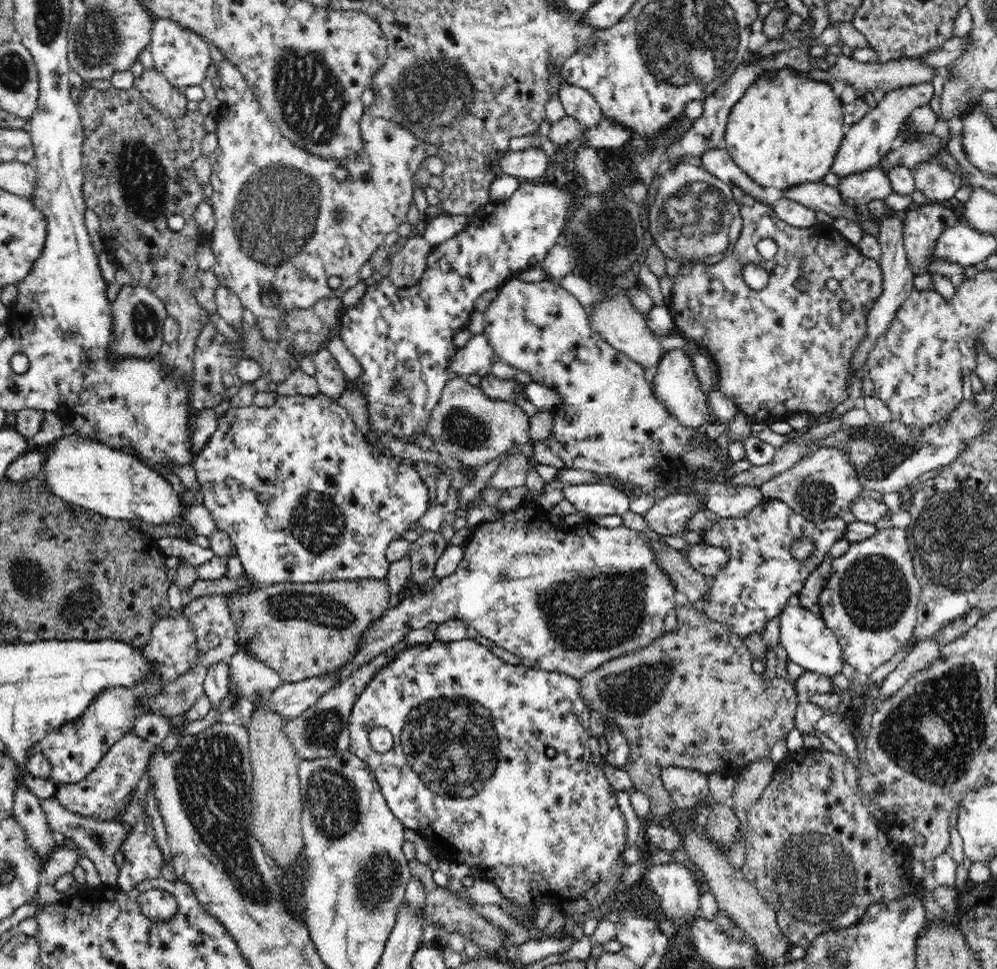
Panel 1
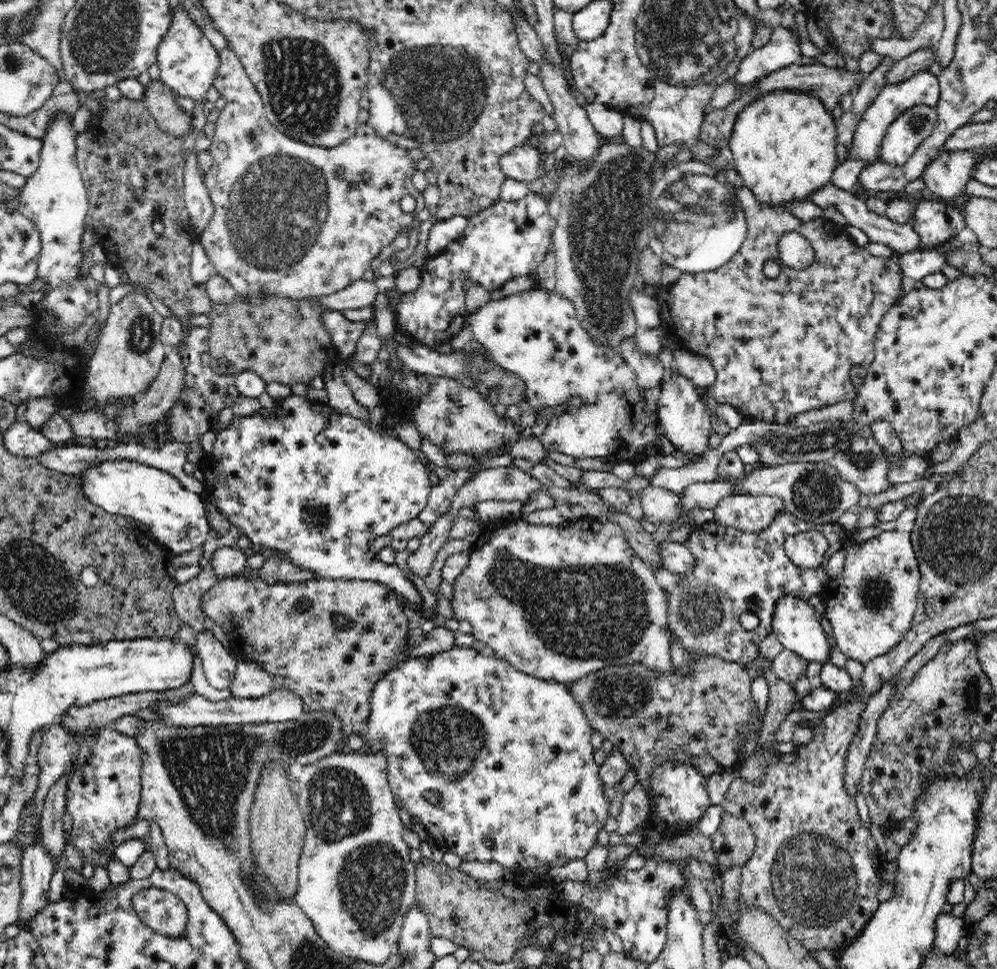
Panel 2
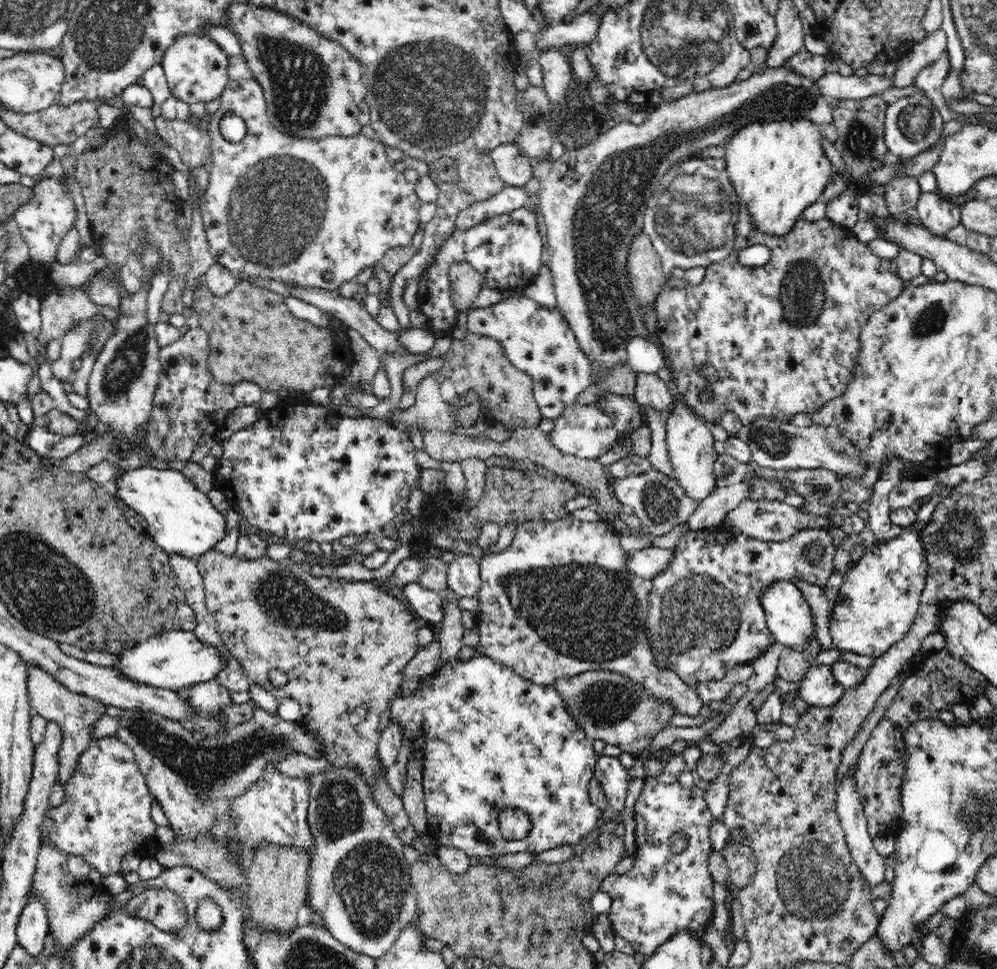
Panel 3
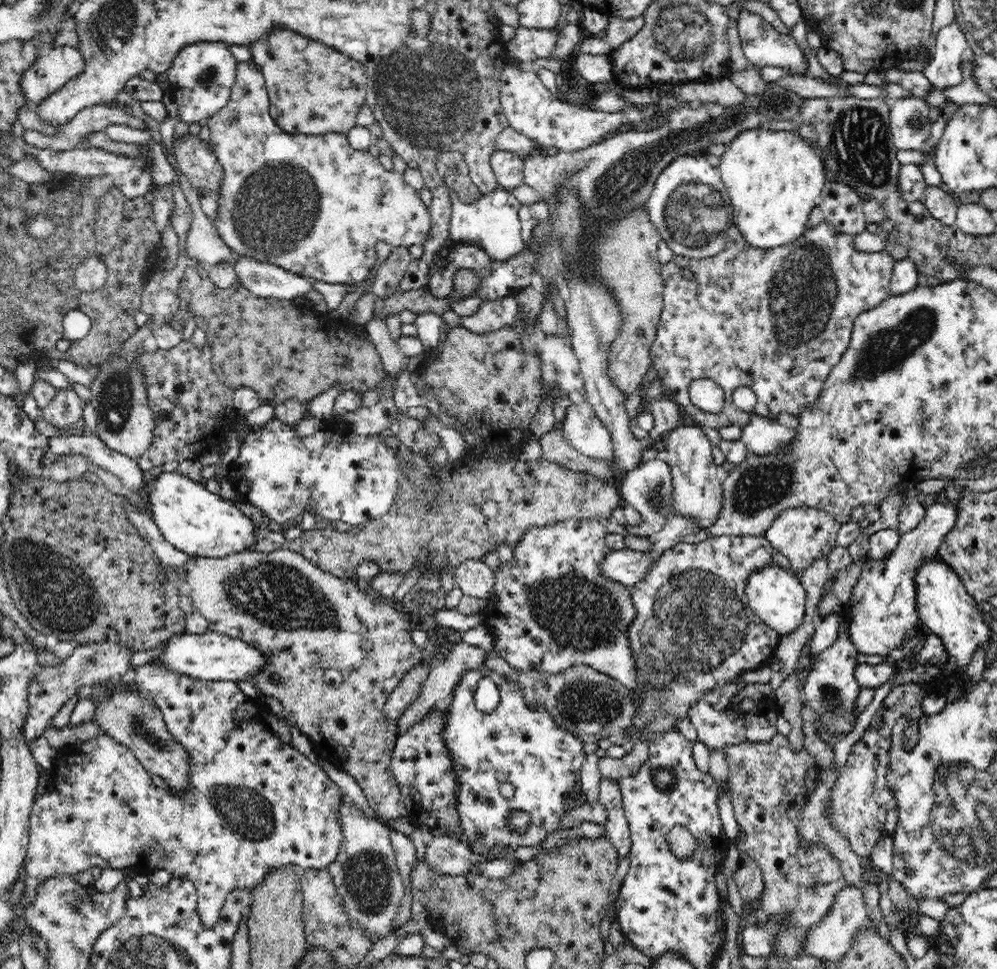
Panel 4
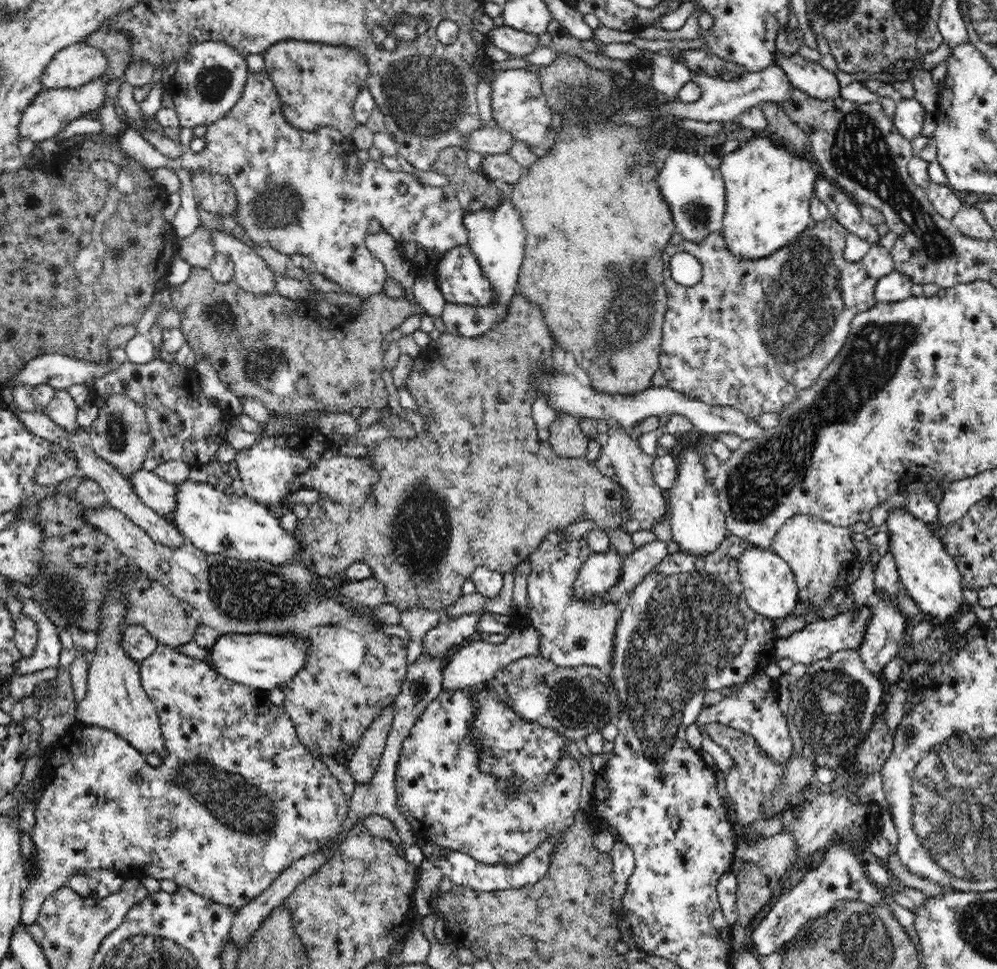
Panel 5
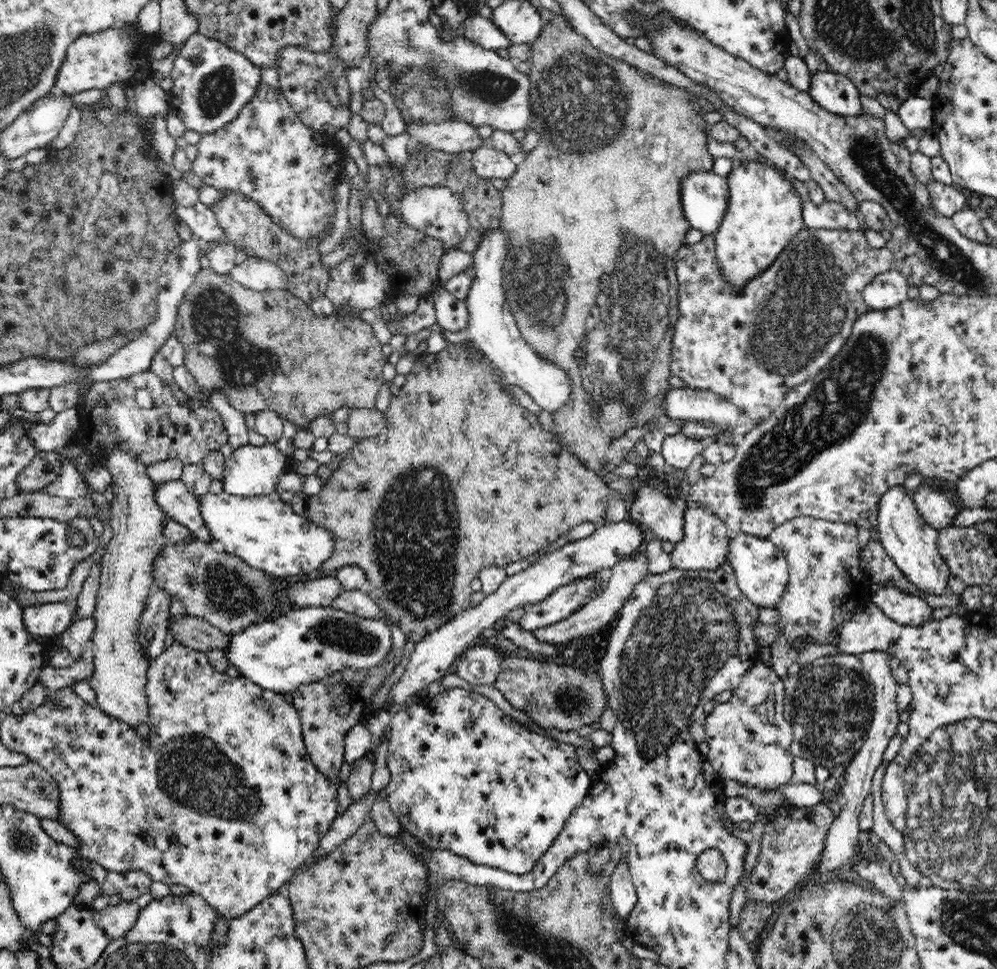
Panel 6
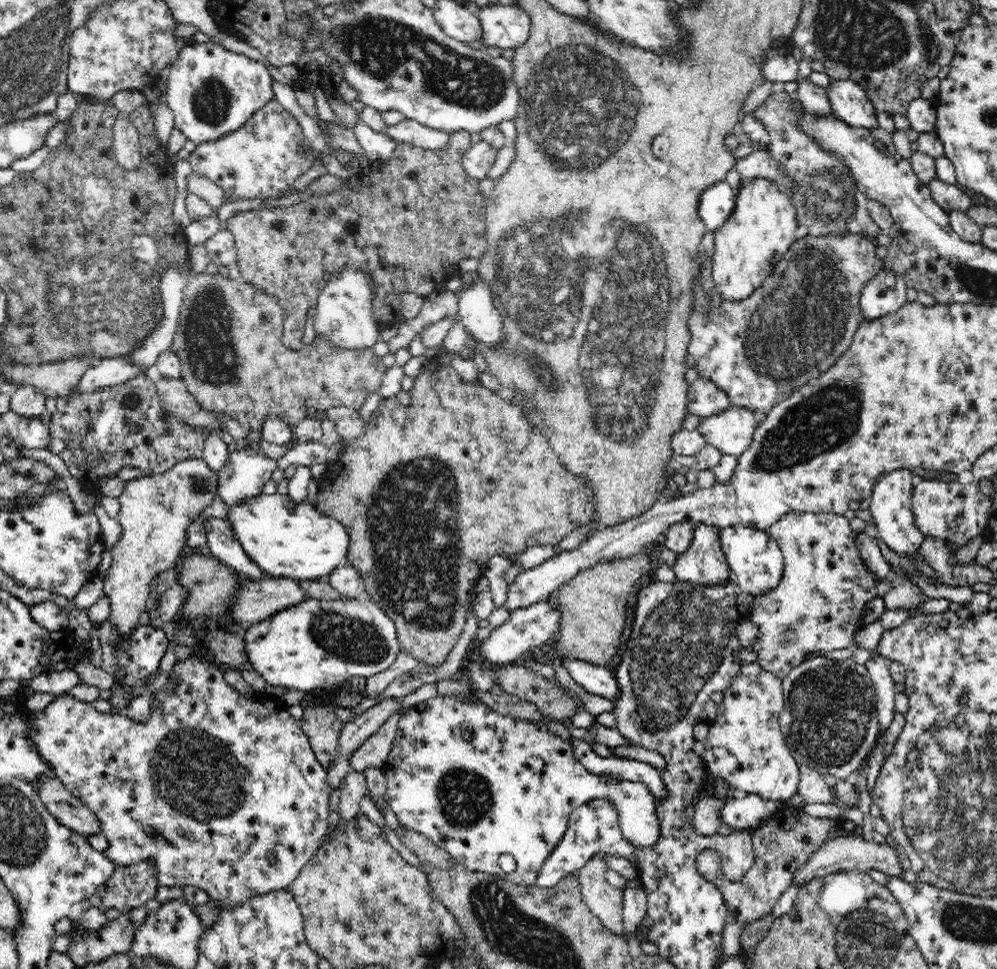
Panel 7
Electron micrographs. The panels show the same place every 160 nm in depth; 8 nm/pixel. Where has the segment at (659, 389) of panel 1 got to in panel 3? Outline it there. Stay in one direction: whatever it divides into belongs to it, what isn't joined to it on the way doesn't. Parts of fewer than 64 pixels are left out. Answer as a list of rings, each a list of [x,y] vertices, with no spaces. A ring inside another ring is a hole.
[[[676,400],[669,415],[664,420],[667,429],[666,443],[669,461],[673,466],[674,479],[677,485],[694,501],[703,501],[717,487],[714,471],[715,440],[711,434],[710,425],[693,411],[682,400]]]

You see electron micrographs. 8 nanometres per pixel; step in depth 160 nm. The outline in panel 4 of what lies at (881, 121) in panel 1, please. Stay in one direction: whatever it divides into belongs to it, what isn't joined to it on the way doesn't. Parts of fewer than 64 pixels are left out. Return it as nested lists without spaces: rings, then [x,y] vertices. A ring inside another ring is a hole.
[[[957,20],[938,30],[932,46],[932,60],[922,70],[935,88],[944,89],[961,83],[964,78],[962,52],[971,41]]]

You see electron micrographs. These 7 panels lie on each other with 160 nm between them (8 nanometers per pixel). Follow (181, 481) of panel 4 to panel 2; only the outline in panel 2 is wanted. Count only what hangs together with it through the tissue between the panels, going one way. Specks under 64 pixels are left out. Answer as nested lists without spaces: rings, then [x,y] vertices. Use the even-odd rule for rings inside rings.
[[[122,459],[103,460],[93,467],[78,475],[80,480],[83,480],[84,493],[90,497],[90,501],[98,503],[100,507],[111,514],[120,514],[143,522],[151,529],[152,536],[160,546],[174,554],[174,556],[198,547],[202,548],[208,538],[210,538],[209,534],[212,528],[204,499],[198,493],[184,488],[183,484],[174,475],[170,475],[168,472],[153,466]]]

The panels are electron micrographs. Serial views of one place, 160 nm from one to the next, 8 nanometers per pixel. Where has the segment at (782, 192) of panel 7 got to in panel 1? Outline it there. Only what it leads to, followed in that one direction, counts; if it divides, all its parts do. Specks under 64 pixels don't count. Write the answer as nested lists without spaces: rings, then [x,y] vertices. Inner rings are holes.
[[[787,68],[778,70],[776,74],[766,74],[765,72],[747,88],[747,92],[744,93],[743,97],[732,107],[725,130],[725,150],[730,153],[733,161],[760,186],[774,186],[774,188],[783,191],[787,188],[804,184],[805,182],[820,182],[831,172],[832,163],[835,161],[836,153],[845,137],[846,124],[844,124],[843,106],[844,104],[840,100],[840,97],[834,95],[832,86],[824,84],[824,81],[812,81],[812,79],[804,77],[804,72],[799,73],[792,68],[788,68],[788,70]]]

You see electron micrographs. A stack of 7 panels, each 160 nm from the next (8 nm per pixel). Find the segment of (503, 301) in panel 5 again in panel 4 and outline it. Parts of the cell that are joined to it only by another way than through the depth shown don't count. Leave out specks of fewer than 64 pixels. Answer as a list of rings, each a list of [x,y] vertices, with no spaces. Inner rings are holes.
[[[502,185],[496,190],[482,195],[474,203],[463,203],[458,195],[449,190],[452,203],[452,213],[449,222],[450,243],[474,243],[482,247],[492,261],[503,261],[524,250],[528,230],[518,217],[521,203],[514,197],[512,191],[506,190]]]

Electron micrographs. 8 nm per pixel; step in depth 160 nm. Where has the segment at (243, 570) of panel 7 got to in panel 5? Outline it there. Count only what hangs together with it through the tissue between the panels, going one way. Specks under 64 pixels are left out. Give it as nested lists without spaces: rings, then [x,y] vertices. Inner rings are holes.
[[[143,469],[134,475],[124,478],[131,478],[129,481],[131,482],[130,489],[140,497],[140,500],[145,505],[148,505],[163,517],[172,518],[173,512],[175,511],[175,496],[178,491],[178,486],[161,480],[153,471]]]

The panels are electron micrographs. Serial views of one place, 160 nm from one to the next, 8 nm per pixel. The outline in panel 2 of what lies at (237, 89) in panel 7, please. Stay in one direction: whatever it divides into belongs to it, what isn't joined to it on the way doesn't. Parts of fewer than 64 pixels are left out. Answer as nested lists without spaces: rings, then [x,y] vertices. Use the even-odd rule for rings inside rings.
[[[174,7],[172,17],[174,17],[172,26],[164,35],[157,52],[161,82],[168,86],[168,89],[177,97],[188,96],[202,102],[220,70],[219,54],[185,10]]]

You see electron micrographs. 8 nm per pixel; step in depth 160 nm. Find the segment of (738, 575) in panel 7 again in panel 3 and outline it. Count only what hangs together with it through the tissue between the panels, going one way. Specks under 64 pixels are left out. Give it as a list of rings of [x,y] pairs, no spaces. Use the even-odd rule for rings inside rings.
[[[774,579],[772,583],[768,583],[761,588],[759,596],[767,627],[775,636],[776,641],[797,651],[804,648],[804,644],[810,644],[815,632],[811,606],[807,603],[807,599],[803,597],[801,590],[794,581],[790,579]]]

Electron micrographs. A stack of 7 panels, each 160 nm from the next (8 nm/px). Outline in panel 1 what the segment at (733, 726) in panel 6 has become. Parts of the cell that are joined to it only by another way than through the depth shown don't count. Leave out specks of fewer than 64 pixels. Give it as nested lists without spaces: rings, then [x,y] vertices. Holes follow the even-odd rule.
[[[526,503],[516,512],[502,512],[498,520],[473,528],[467,543],[462,546],[464,558],[454,574],[440,579],[432,589],[404,597],[397,606],[388,608],[386,614],[366,632],[354,662],[344,666],[340,674],[300,682],[283,681],[279,688],[264,698],[258,695],[240,699],[231,708],[233,713],[246,724],[258,708],[281,714],[280,717],[288,720],[296,718],[314,706],[318,698],[330,689],[337,688],[342,680],[350,678],[357,667],[396,646],[408,631],[426,628],[430,622],[439,625],[446,621],[464,621],[479,635],[493,640],[496,646],[522,656],[524,666],[529,669],[564,673],[576,680],[605,662],[646,648],[664,634],[666,615],[675,610],[674,594],[677,590],[668,573],[660,568],[655,552],[649,546],[648,536],[623,524],[614,528],[599,527],[588,519],[572,529],[560,529],[545,514],[542,508]]]

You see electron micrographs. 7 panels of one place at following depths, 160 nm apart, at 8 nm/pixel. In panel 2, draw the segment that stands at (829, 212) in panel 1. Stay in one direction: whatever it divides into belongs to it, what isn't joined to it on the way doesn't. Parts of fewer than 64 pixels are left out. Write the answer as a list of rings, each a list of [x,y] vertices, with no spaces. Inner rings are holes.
[[[834,184],[824,185],[822,188],[815,190],[808,196],[808,200],[811,200],[814,204],[818,205],[822,211],[827,208],[834,208],[834,210],[842,213],[847,220],[847,225],[860,228],[862,232],[867,234],[869,242],[885,244],[886,246],[893,248],[898,254],[911,253],[912,251],[920,250],[920,237],[913,229],[912,224],[898,224],[897,222],[892,222],[884,215],[878,215],[877,213],[871,212],[864,201],[858,199],[850,192],[838,188]]]

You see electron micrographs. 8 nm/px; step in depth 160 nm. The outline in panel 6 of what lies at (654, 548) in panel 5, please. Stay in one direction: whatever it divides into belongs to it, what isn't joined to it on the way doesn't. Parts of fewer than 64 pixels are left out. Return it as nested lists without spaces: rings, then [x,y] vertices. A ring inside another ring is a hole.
[[[641,549],[630,558],[626,558],[624,562],[614,565],[609,570],[609,577],[605,582],[602,593],[598,593],[595,597],[590,598],[580,608],[576,609],[568,618],[559,620],[554,624],[543,626],[531,633],[540,641],[548,644],[556,644],[563,646],[573,638],[578,636],[586,636],[587,634],[595,635],[599,629],[606,628],[618,612],[624,606],[628,596],[632,594],[636,584],[641,582],[648,574],[648,556],[645,550]],[[486,644],[470,646],[459,657],[455,674],[462,680],[470,684],[494,684],[504,655],[497,647]]]

